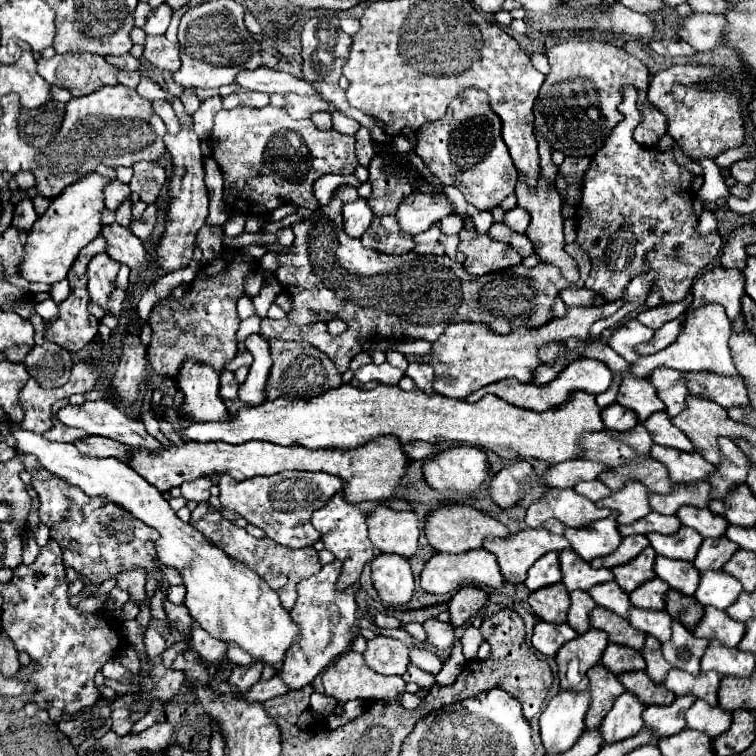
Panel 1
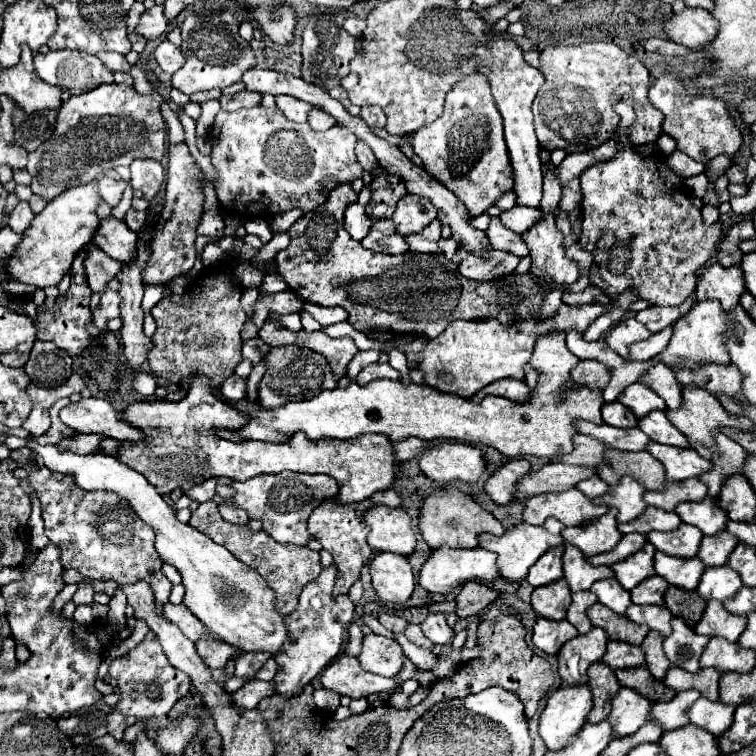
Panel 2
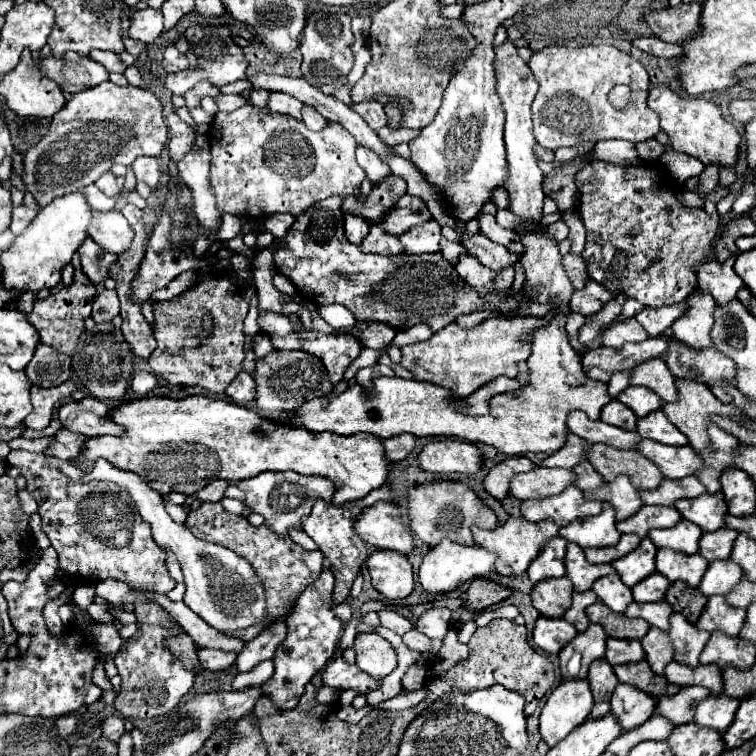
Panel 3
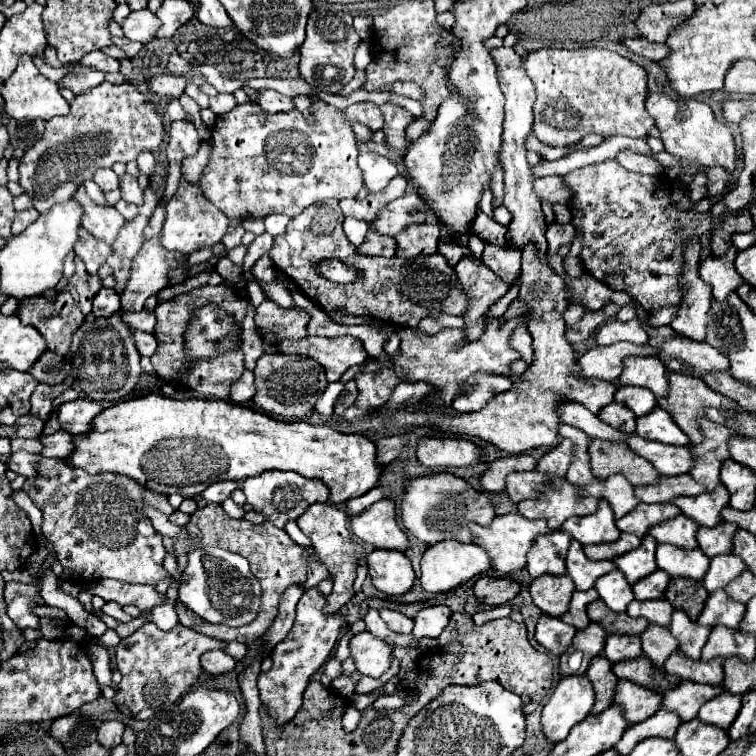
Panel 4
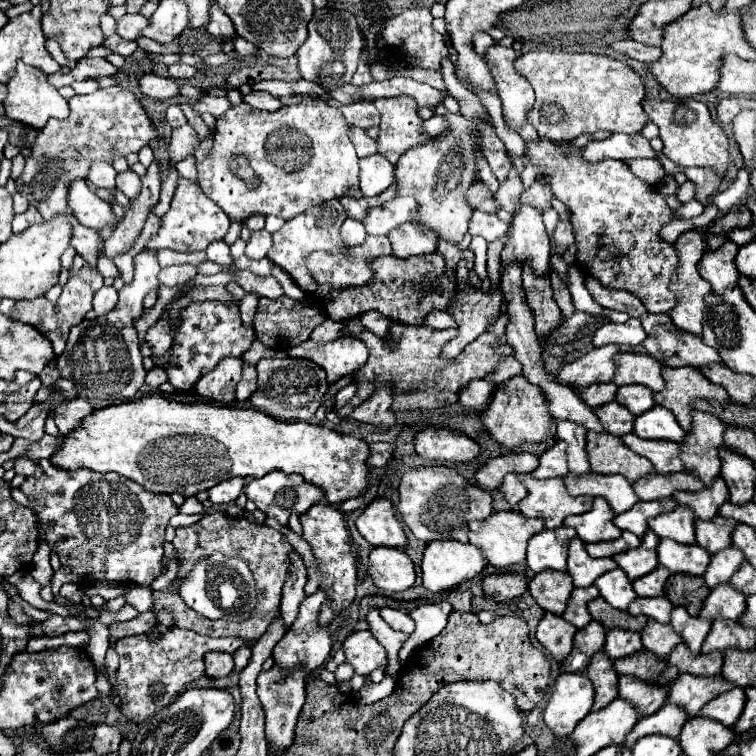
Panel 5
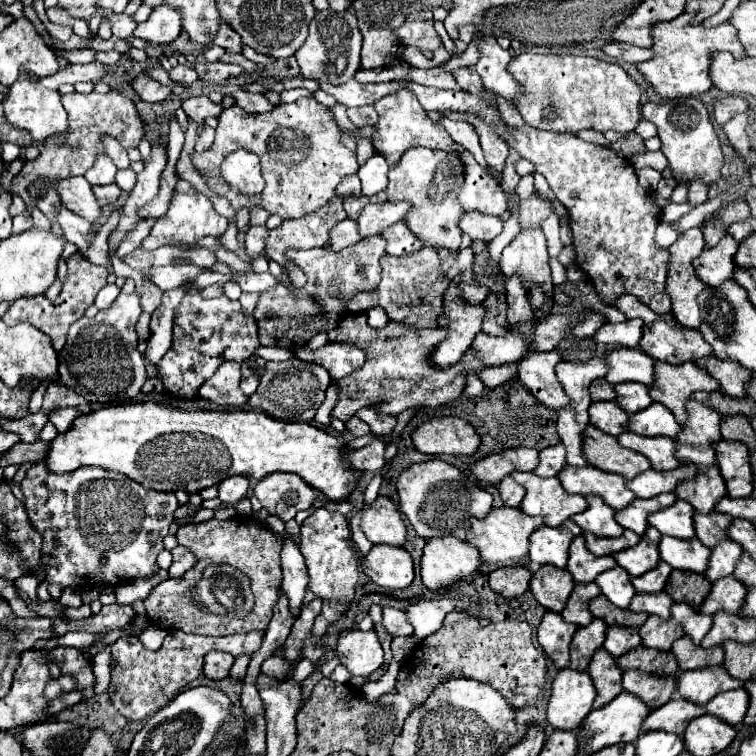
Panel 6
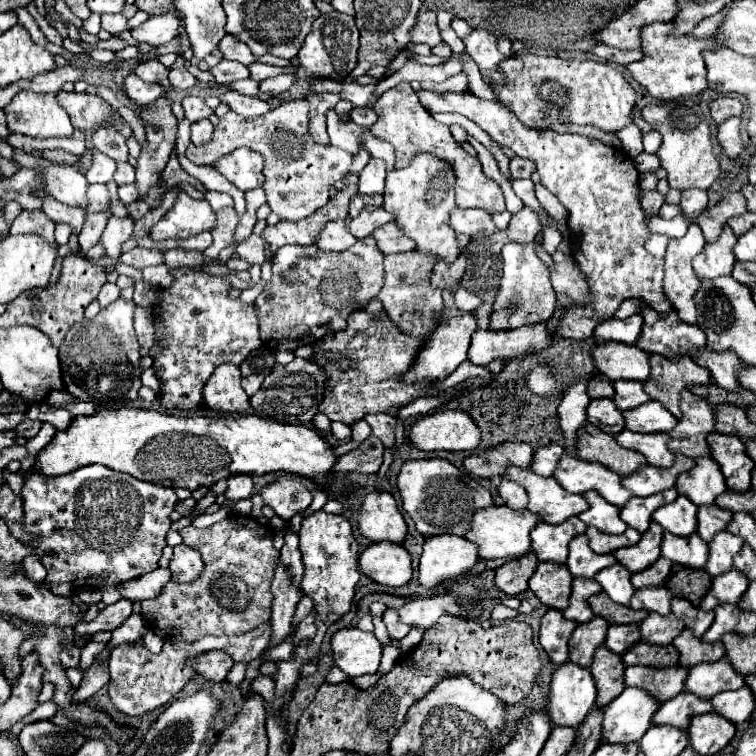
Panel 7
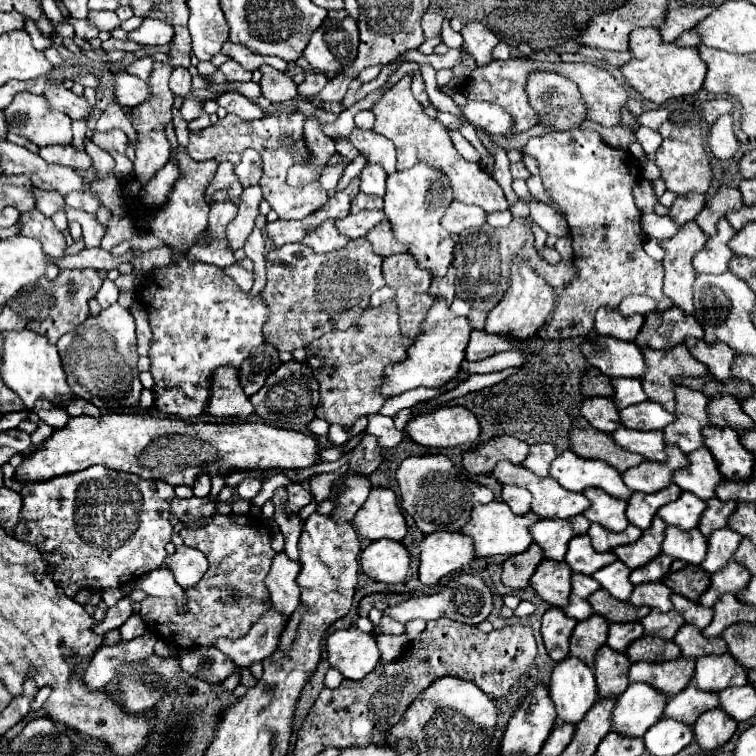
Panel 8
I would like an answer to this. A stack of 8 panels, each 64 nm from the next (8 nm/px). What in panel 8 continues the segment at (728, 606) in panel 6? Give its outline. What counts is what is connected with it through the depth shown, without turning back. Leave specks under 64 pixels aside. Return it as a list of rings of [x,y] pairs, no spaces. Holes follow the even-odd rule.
[[[730,560],[720,572],[714,572],[710,578],[710,588],[700,596],[700,604],[704,606],[714,606],[714,602],[726,594],[726,592],[734,592],[738,594],[742,588],[746,588],[748,580],[750,580],[750,572],[748,568],[736,564],[736,560]]]

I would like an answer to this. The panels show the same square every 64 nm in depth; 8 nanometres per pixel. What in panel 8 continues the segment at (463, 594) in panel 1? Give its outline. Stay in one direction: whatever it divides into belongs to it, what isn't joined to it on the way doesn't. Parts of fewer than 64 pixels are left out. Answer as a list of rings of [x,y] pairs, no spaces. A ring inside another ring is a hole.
[[[534,542],[530,548],[518,556],[512,556],[504,562],[502,582],[510,588],[526,588],[532,574],[536,572],[536,566],[542,562],[542,548],[538,548]]]

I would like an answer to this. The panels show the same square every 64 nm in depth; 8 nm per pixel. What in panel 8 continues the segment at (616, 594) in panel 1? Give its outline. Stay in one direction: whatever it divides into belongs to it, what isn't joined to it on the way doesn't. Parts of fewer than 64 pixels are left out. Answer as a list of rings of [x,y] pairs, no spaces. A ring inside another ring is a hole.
[[[616,560],[614,564],[608,564],[592,574],[592,578],[598,580],[602,588],[606,588],[612,596],[616,596],[618,600],[624,600],[624,602],[630,598],[630,592],[634,588],[634,584],[628,580],[628,576],[630,576],[630,568],[620,560]]]

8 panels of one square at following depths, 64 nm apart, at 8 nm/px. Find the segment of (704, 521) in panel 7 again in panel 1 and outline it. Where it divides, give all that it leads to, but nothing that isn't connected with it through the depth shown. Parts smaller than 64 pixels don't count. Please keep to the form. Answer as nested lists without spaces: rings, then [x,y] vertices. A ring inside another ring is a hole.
[[[720,536],[720,538],[704,538],[698,554],[696,554],[696,560],[694,560],[694,566],[700,570],[700,572],[706,572],[706,570],[720,570],[730,558],[732,554],[738,550],[738,546],[728,540],[726,536]]]

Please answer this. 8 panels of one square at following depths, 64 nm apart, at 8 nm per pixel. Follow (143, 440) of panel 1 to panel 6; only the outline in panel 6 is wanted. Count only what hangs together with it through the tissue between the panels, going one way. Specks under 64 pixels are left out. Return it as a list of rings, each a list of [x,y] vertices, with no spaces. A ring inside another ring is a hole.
[[[58,408],[58,410],[50,412],[48,420],[58,428],[58,432],[68,432],[68,428],[76,416],[78,416],[78,412],[74,408]]]

